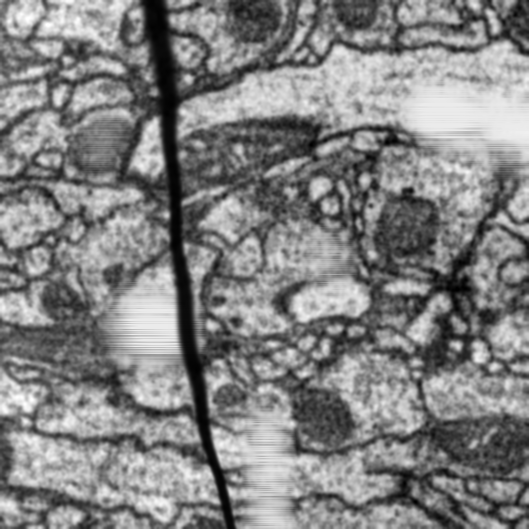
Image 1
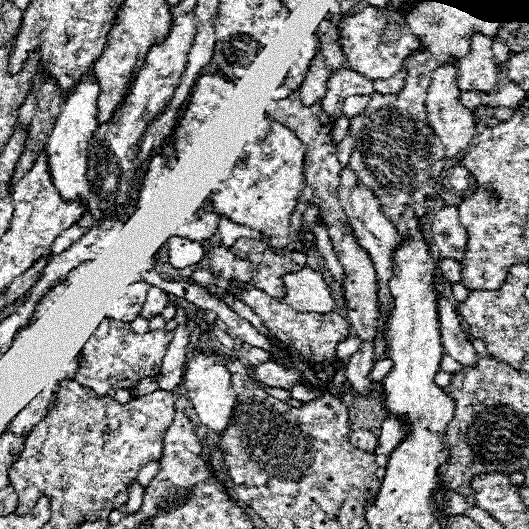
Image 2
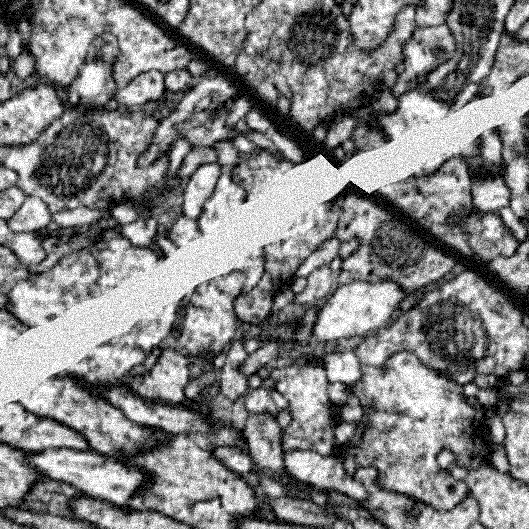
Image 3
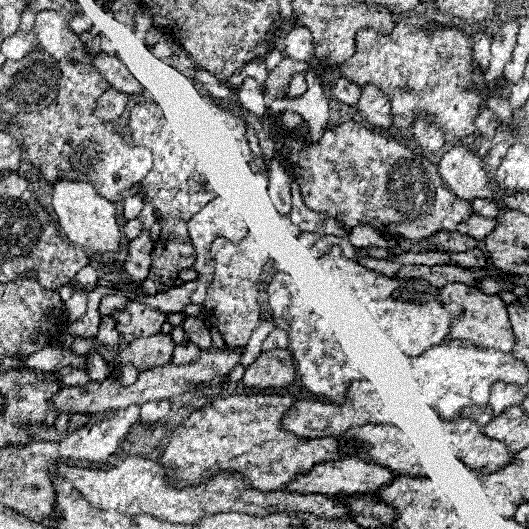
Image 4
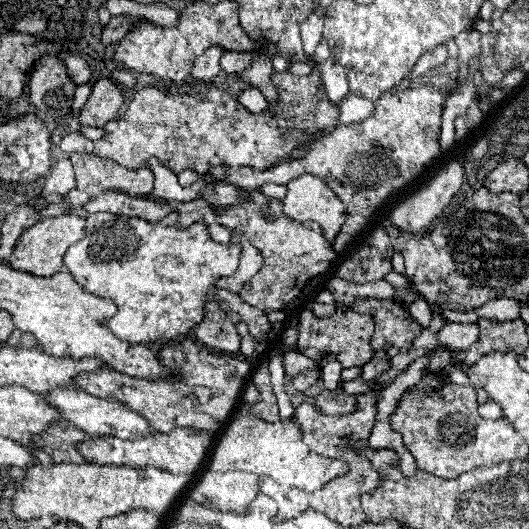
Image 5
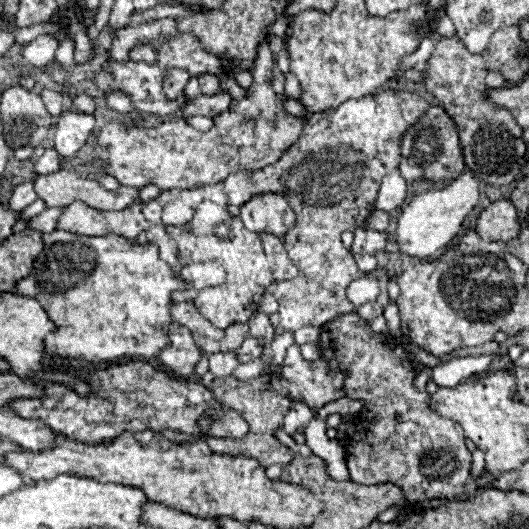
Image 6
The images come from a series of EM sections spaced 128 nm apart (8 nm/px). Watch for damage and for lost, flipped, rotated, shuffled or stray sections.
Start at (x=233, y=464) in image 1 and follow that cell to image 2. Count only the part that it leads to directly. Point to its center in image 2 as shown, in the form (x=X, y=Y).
(x=68, y=142)

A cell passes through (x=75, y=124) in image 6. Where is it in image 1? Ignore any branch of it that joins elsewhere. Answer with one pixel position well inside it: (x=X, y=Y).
(x=100, y=91)

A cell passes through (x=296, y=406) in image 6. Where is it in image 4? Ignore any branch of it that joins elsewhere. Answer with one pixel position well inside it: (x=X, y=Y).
(x=152, y=412)

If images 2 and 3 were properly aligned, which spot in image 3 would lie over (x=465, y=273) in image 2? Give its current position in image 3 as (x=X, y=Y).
(x=178, y=67)

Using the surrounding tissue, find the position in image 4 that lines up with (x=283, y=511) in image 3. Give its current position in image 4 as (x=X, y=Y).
(x=96, y=455)

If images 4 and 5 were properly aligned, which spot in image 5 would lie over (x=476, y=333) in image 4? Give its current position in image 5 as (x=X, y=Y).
(x=50, y=267)

